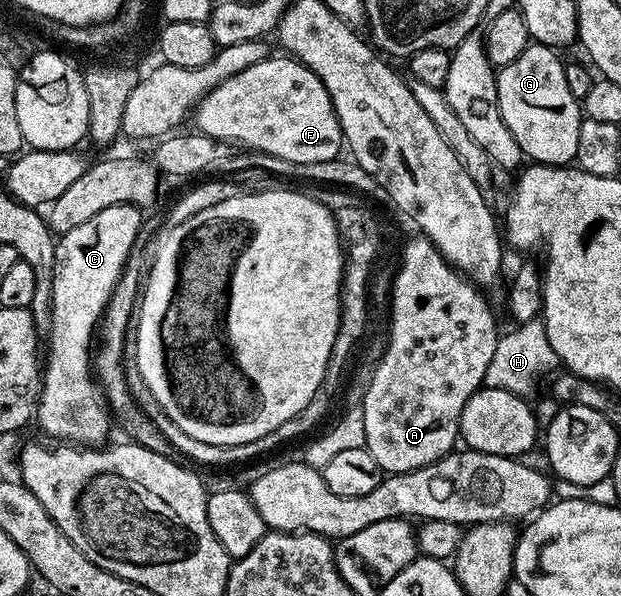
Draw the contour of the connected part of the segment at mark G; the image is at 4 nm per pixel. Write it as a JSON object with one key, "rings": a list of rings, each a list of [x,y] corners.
{"rings":[[[531,44],[521,53],[519,60],[511,60],[511,64],[497,70],[497,95],[503,124],[511,128],[511,136],[515,136],[526,159],[546,166],[563,166],[576,159],[579,128],[583,117],[582,103],[575,96],[571,96],[571,88],[567,88],[565,62],[557,54],[560,53],[552,46]]]}

